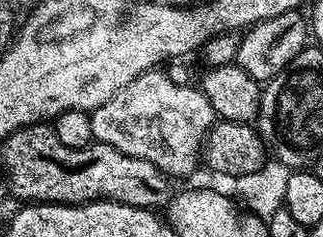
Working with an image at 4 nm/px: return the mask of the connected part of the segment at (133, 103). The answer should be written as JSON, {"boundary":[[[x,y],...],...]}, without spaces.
{"boundary":[[[162,70],[146,71],[141,77],[129,81],[125,89],[121,89],[105,105],[96,107],[90,112],[93,121],[94,142],[113,145],[121,153],[129,157],[137,157],[141,161],[149,161],[157,169],[161,169],[164,175],[191,175],[195,166],[200,166],[201,152],[207,134],[217,122],[217,116],[213,105],[204,97],[202,90],[195,85],[175,85],[170,77]]]}

